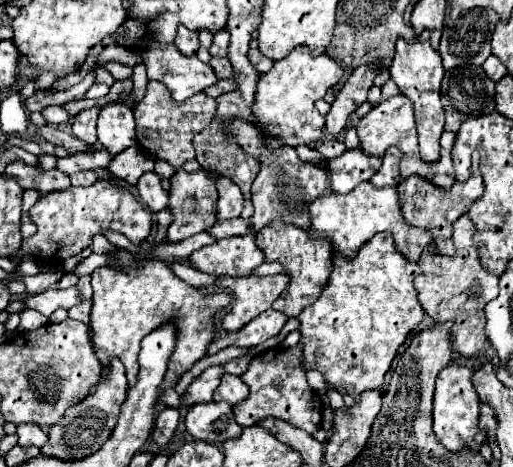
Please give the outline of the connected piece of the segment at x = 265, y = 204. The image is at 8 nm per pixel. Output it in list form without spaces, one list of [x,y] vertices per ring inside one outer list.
[[[231,120],[231,124],[225,128],[225,132],[231,132],[237,136],[239,146],[243,146],[245,152],[257,156],[261,160],[261,170],[253,182],[253,204],[255,214],[249,220],[229,220],[229,222],[217,222],[213,228],[209,228],[209,234],[215,238],[229,238],[229,236],[243,236],[243,234],[255,234],[259,232],[267,222],[293,220],[301,228],[309,228],[311,216],[309,216],[309,204],[315,200],[315,196],[329,192],[329,174],[325,168],[313,166],[311,162],[303,162],[295,148],[285,146],[277,154],[269,154],[269,150],[263,146],[261,134],[253,124],[247,124],[243,120]]]

